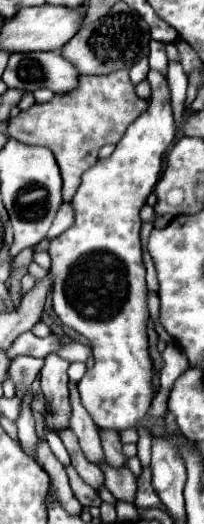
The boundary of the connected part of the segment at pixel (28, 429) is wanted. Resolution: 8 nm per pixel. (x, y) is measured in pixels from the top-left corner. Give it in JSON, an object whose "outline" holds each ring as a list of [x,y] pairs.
{"outline":[[[28,394],[22,399],[22,410],[16,426],[18,430],[18,439],[21,442],[23,450],[33,459],[36,458],[36,445],[39,438],[35,431],[35,422],[31,412],[32,394]]]}

